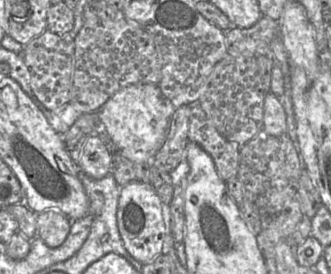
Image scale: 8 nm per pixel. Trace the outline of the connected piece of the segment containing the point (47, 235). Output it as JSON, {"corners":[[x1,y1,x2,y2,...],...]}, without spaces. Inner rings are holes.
{"corners":[[47,210,37,215,37,237,50,248,61,246,69,235,72,220,64,214]]}

